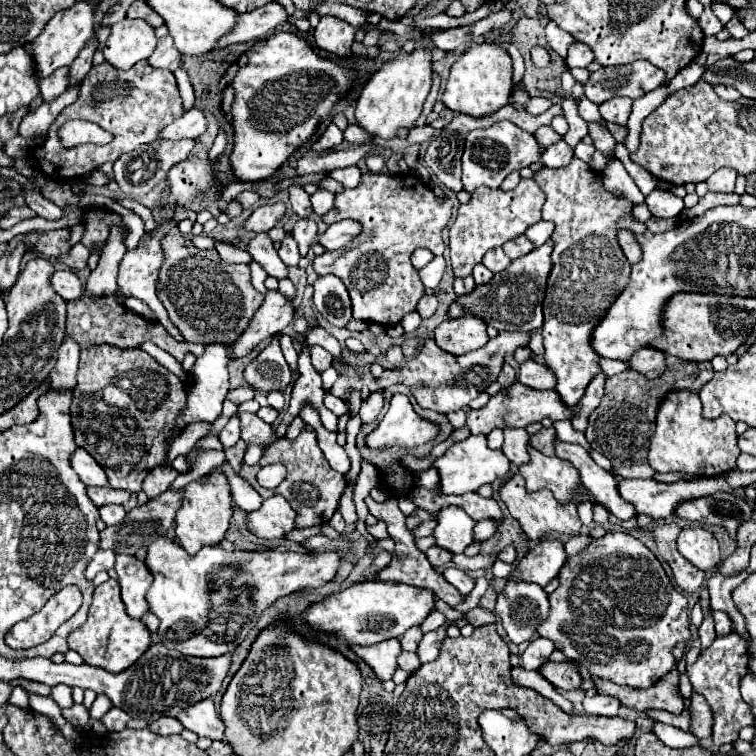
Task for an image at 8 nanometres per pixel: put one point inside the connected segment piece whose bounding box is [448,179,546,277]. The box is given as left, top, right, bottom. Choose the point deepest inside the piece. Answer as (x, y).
(492, 217)

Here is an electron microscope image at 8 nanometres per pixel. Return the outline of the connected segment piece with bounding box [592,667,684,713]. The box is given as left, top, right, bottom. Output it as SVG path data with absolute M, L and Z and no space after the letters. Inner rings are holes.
M672 667L672 671L660 679L656 685L648 689L632 689L632 687L620 687L612 681L592 677L594 687L602 695L616 697L622 705L636 709L638 713L646 713L646 709L684 709L682 697L678 695L678 669Z

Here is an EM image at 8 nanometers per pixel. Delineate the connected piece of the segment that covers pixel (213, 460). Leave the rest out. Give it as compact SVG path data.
M190 451L186 457L192 459L192 463L194 463L196 467L194 467L190 473L180 475L180 477L170 485L170 491L178 491L178 489L182 489L182 487L188 485L190 481L200 479L202 475L210 473L214 467L222 465L222 461L226 461L224 451Z

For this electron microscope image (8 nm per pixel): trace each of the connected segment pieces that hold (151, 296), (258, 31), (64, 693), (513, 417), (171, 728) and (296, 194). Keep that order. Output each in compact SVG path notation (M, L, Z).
M166 221L166 223L158 225L156 231L142 235L138 249L126 253L126 257L120 261L120 269L118 269L118 291L120 291L124 297L136 297L136 299L140 299L142 303L146 303L146 305L156 313L158 323L164 325L166 331L168 331L174 339L184 341L184 337L180 337L180 331L176 329L176 325L172 325L172 321L168 319L164 305L162 305L160 299L156 297L156 281L158 281L158 271L160 271L160 265L162 265L162 249L160 249L160 241L162 241L162 237L166 235L166 231L168 231L170 227L176 227L176 225L174 225L172 221Z
M270 1L268 5L264 5L260 9L240 15L240 21L236 21L236 29L232 29L232 33L226 33L220 41L216 41L216 49L266 37L268 33L272 33L272 29L276 25L284 23L286 19L288 19L288 15L280 7L280 3Z
M56 685L50 693L50 697L64 709L64 707L72 707L74 701L72 701L72 689L68 685Z
M514 381L508 389L500 389L494 397L490 397L490 401L482 409L470 411L468 417L466 417L466 427L470 429L470 435L488 435L494 427L498 427L498 429L526 427L528 423L542 421L544 417L550 417L552 421L570 419L572 417L572 409L568 409L560 401L560 395L556 395L554 389L536 391L536 389L528 389L526 385Z
M162 717L160 721L152 721L152 723L148 723L148 729L154 731L154 733L158 733L158 735L164 735L164 737L166 737L166 735L180 733L184 727L182 727L180 721L172 719L172 717Z
M298 185L288 187L288 193L290 193L290 205L292 205L294 213L298 213L300 217L312 217L310 195L302 187L298 187Z

